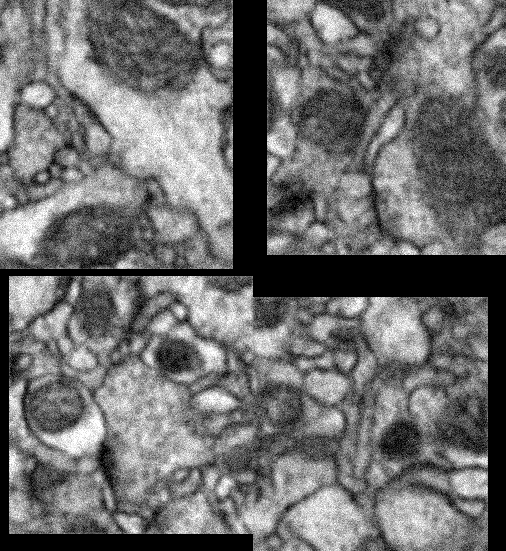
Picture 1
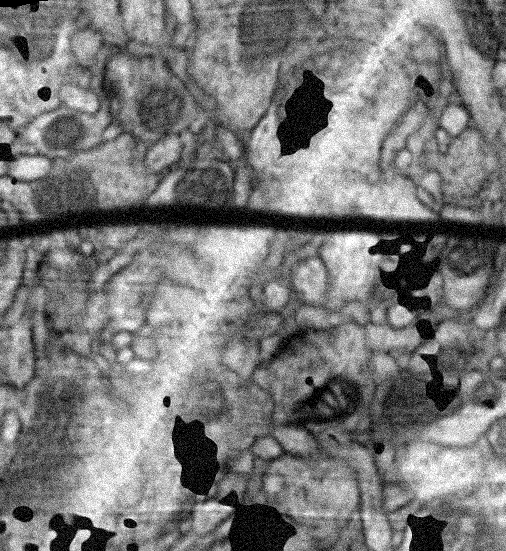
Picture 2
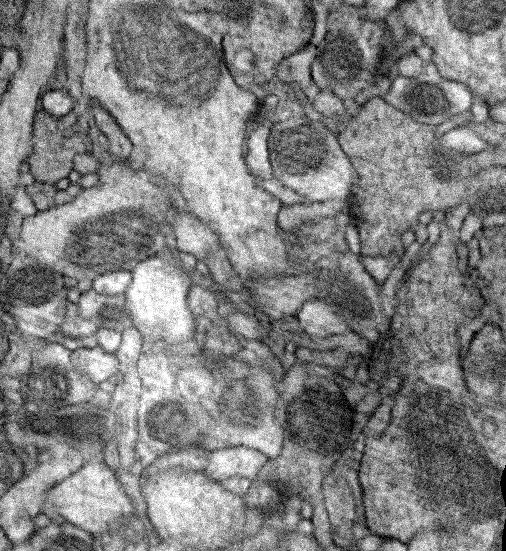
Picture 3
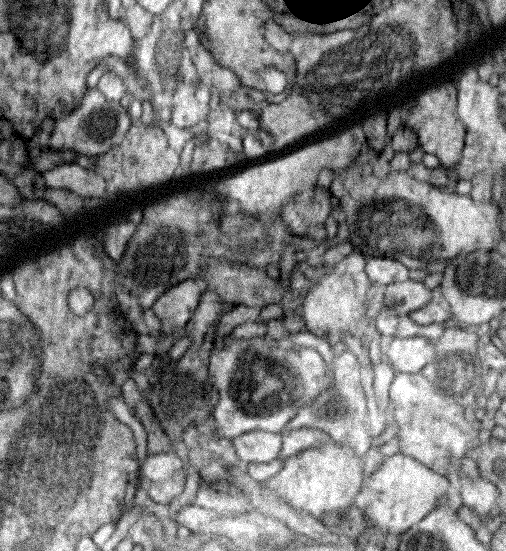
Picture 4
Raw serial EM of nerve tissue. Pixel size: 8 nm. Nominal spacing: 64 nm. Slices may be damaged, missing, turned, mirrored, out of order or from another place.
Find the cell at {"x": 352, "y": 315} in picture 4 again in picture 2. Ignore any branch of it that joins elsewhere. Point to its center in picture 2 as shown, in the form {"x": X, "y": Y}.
{"x": 352, "y": 254}

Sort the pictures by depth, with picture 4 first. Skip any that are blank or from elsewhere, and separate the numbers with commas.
4, 1, 3, 2

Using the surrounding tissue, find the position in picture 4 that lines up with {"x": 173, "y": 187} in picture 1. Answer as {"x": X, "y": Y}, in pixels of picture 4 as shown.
{"x": 305, "y": 180}

